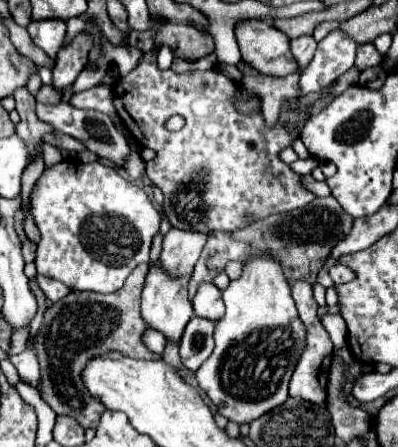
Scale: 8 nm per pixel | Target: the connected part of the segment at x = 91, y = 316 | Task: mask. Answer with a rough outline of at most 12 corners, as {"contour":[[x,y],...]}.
{"contour":[[138,265],[110,295],[72,291],[34,341],[42,399],[96,427],[106,409],[82,369],[114,349],[152,361],[140,341]]}

